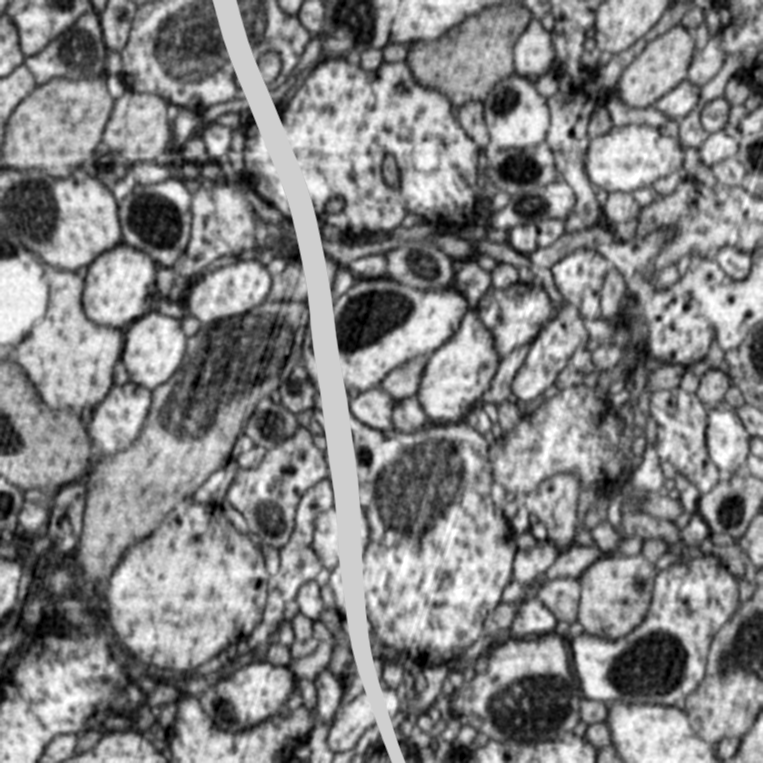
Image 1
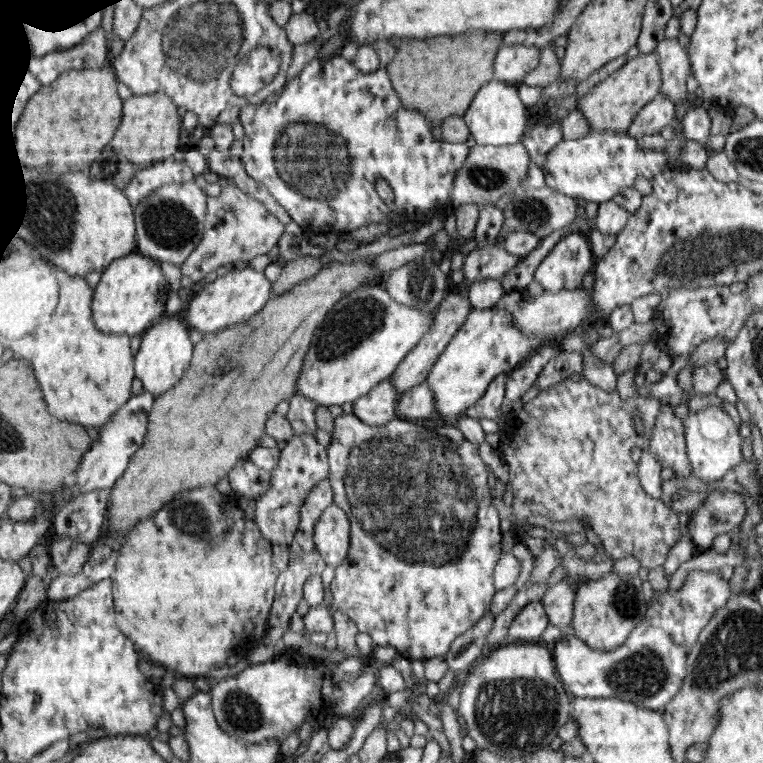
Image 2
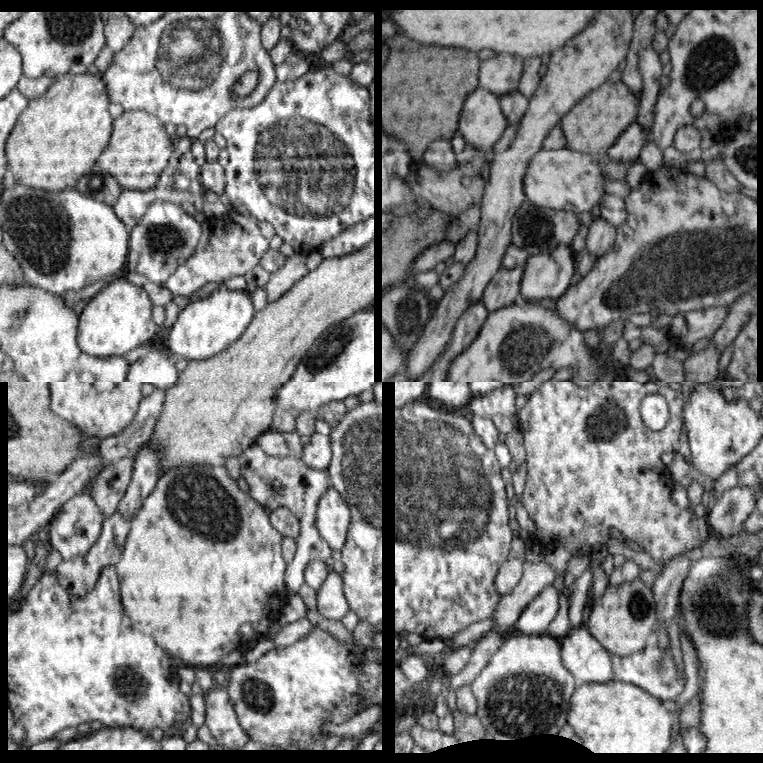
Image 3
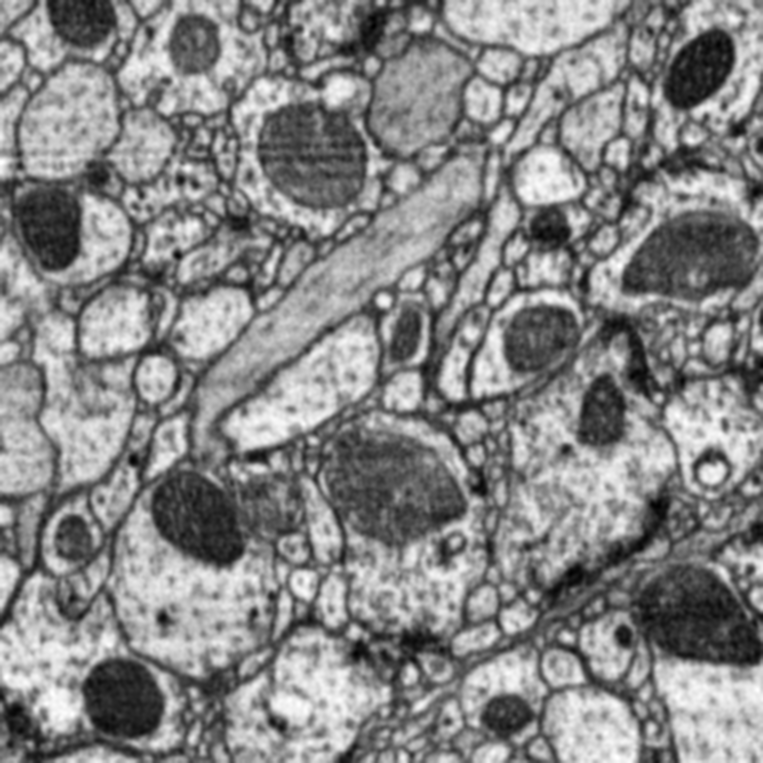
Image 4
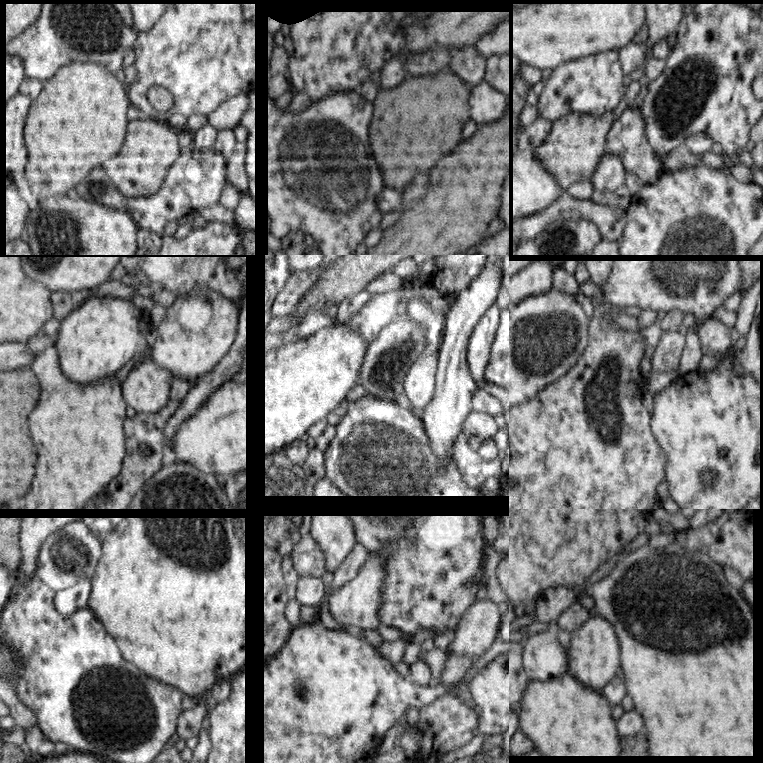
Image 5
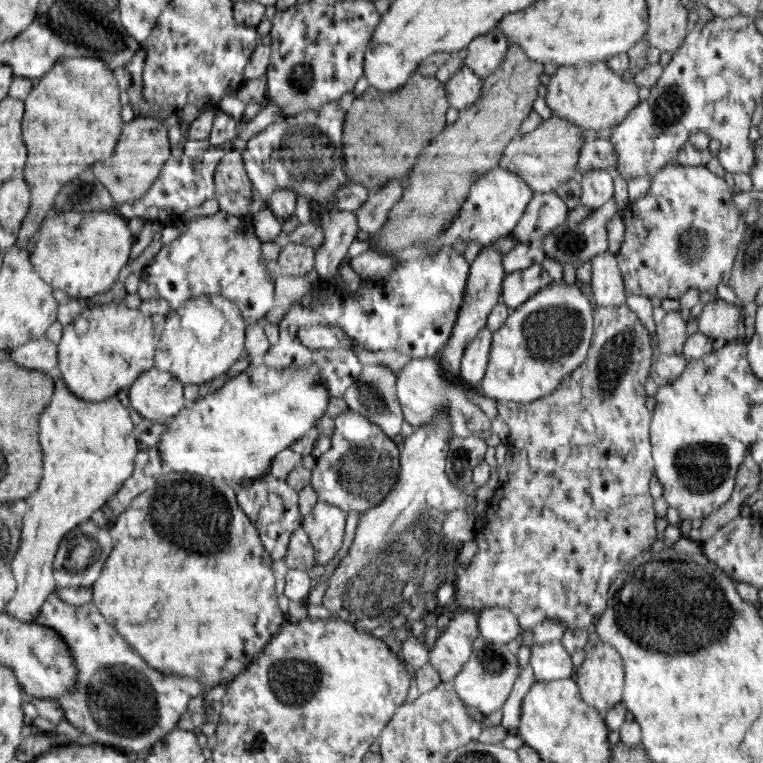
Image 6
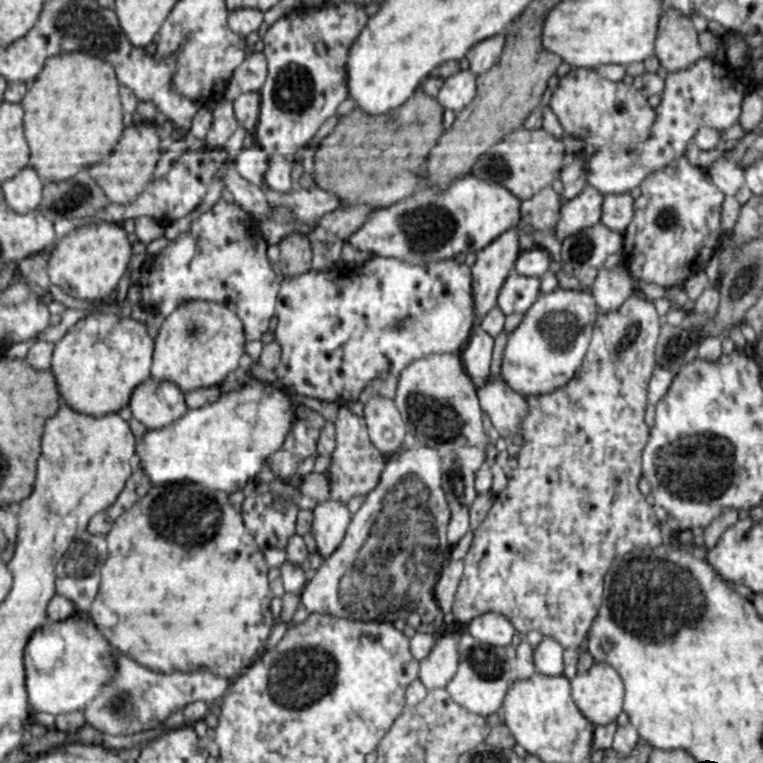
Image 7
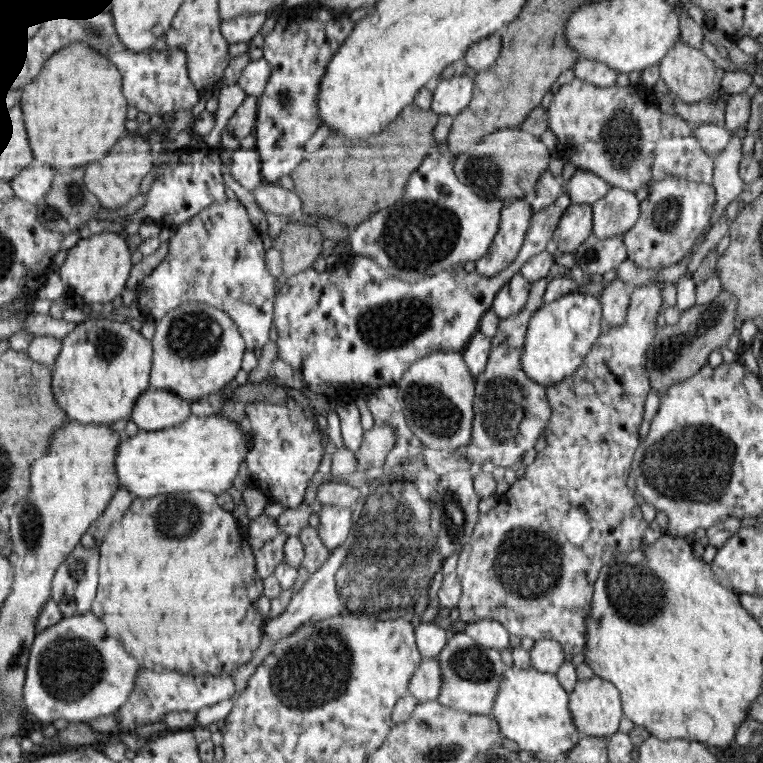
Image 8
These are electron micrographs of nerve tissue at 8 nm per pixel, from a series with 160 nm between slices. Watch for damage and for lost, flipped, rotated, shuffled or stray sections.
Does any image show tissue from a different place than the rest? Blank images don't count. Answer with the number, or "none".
none

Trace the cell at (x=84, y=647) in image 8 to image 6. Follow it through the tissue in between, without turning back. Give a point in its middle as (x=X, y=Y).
(x=40, y=657)

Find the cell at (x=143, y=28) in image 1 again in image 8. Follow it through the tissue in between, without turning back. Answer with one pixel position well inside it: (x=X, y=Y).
(x=198, y=30)

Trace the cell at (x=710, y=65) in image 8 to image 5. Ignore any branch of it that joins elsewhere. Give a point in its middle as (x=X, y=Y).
(x=664, y=9)

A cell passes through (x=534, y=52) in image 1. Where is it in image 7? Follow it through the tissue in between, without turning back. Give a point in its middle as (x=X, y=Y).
(x=486, y=54)

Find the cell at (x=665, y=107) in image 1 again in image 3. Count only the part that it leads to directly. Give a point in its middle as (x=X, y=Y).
(x=629, y=146)

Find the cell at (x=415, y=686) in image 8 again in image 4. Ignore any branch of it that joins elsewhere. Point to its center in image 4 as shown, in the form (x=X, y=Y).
(x=483, y=604)

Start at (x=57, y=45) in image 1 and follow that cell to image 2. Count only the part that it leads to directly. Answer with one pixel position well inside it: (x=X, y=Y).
(x=93, y=54)

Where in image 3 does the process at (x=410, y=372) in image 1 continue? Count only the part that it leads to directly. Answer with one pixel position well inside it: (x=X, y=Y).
(x=582, y=66)

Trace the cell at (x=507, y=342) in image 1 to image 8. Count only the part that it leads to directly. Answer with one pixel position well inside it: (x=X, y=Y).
(x=677, y=212)

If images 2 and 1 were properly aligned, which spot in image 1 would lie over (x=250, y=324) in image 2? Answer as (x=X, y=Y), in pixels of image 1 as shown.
(x=239, y=327)

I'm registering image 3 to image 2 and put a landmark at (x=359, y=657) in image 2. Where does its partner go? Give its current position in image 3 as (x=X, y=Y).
(x=366, y=644)

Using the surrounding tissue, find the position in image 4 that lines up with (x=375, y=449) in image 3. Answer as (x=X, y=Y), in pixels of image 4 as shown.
(x=368, y=462)

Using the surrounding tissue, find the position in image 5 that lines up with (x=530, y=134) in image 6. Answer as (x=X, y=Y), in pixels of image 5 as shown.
(x=533, y=138)

